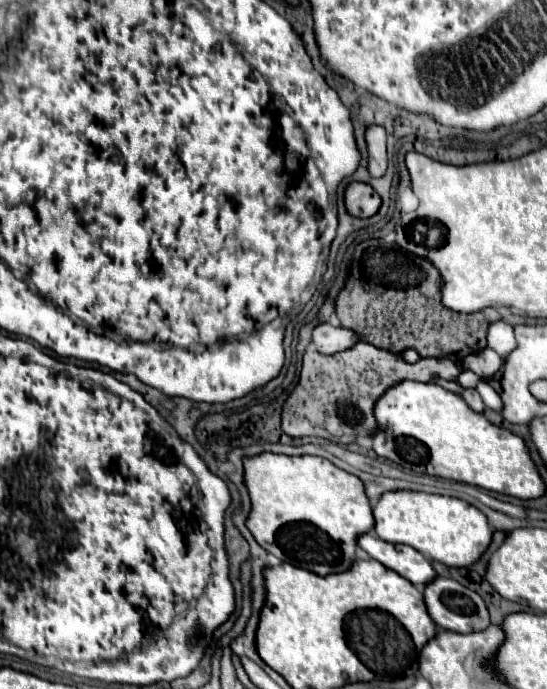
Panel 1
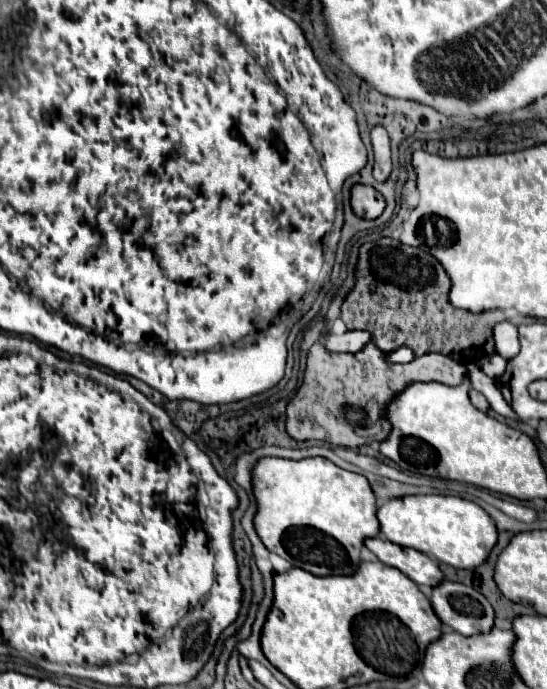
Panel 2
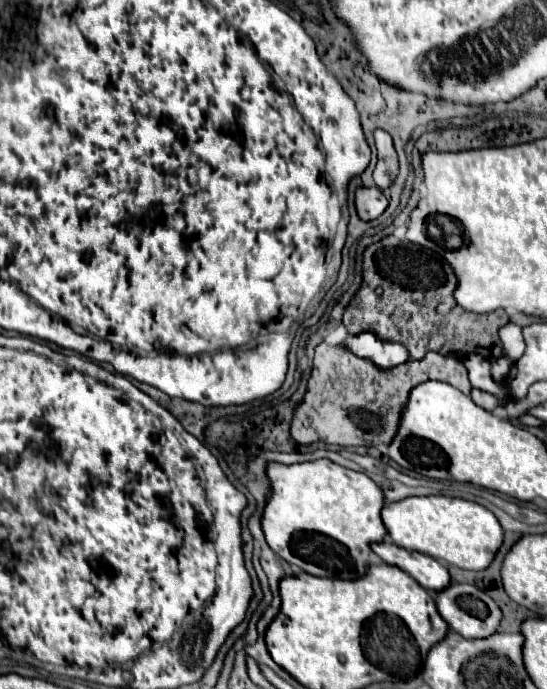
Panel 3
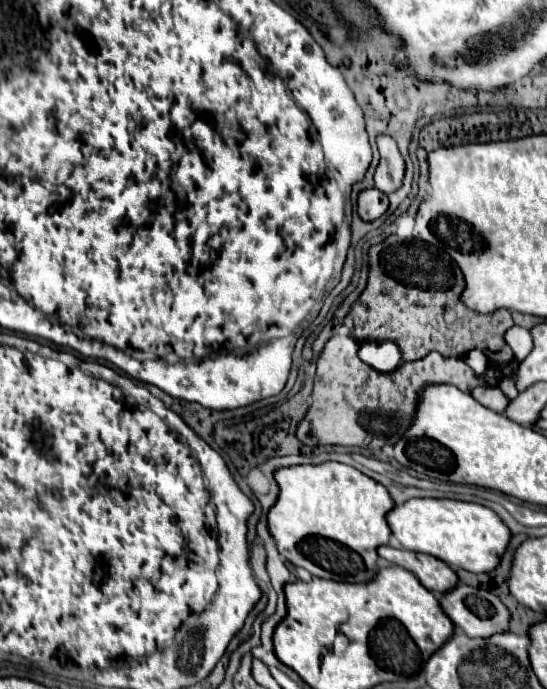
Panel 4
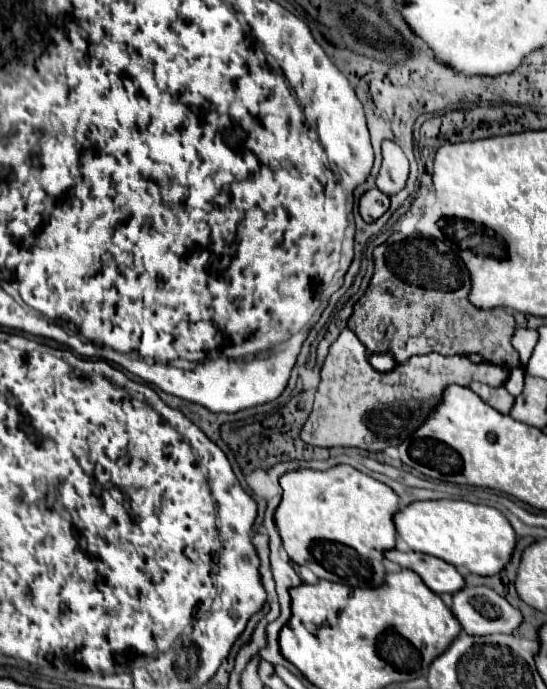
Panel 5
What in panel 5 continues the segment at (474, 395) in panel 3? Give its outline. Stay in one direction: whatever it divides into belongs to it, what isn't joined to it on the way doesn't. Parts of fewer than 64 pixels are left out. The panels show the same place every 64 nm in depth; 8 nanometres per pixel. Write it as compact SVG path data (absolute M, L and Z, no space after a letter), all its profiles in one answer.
M472 382L470 388L472 388L488 406L496 408L496 410L502 412L502 414L508 414L510 408L512 408L512 404L514 404L514 398L512 398L502 386L492 388L492 386L486 386L486 384L482 384L482 382Z

